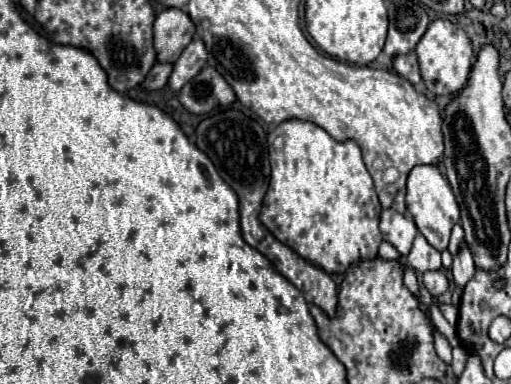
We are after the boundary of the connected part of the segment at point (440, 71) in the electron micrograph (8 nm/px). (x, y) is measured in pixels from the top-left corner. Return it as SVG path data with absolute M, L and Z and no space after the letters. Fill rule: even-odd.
M443 18L433 20L429 24L427 32L423 34L423 38L419 40L415 52L419 56L421 78L431 94L435 94L435 96L455 94L467 84L467 76L473 66L475 54L473 54L473 46L471 46L471 40L467 38L467 34L461 28L457 28L453 22L443 20Z

